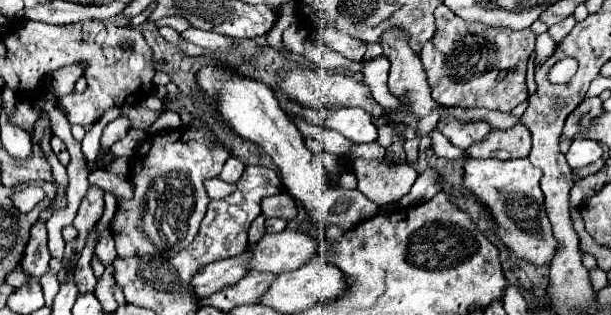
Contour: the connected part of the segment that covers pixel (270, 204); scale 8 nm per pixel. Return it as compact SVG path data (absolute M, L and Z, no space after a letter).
M279 193L273 197L265 197L261 201L261 211L265 215L265 219L271 217L281 217L281 219L293 219L297 215L295 203L287 193Z

